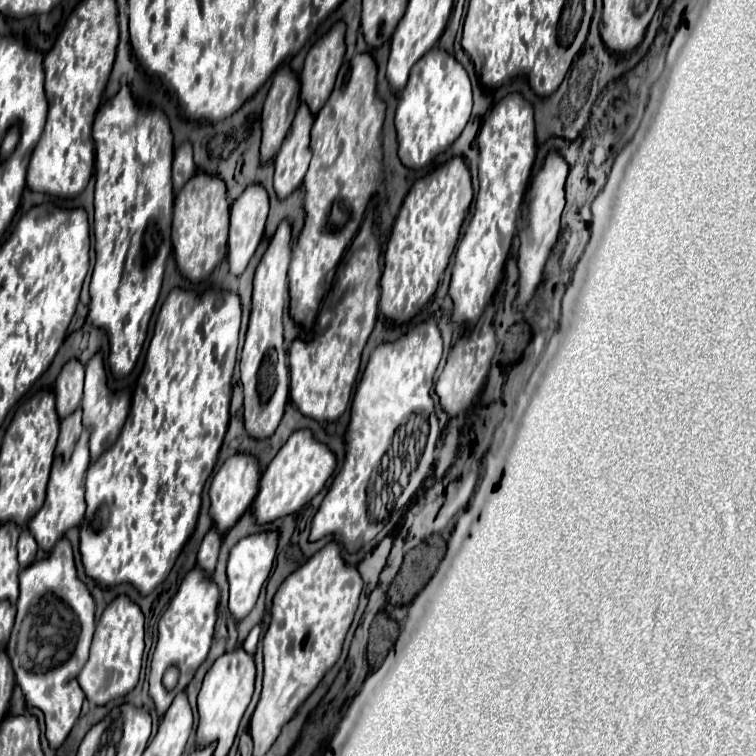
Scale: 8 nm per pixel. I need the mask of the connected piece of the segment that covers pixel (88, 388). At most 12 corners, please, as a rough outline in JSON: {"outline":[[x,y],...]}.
{"outline":[[100,355],[86,365],[82,409],[90,461],[114,445],[128,391],[108,389]]}

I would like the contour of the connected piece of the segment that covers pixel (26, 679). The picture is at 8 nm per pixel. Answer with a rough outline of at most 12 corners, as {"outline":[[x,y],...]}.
{"outline":[[72,545],[20,573],[6,653],[58,749],[80,717],[76,675],[94,599]]}

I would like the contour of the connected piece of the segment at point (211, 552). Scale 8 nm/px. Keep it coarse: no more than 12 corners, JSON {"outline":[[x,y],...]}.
{"outline":[[210,529],[198,551],[198,567],[212,577],[222,535]]}

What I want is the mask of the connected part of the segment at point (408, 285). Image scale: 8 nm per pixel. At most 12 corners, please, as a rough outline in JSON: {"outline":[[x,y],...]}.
{"outline":[[462,157],[418,179],[392,227],[380,313],[436,293],[472,201]]}

